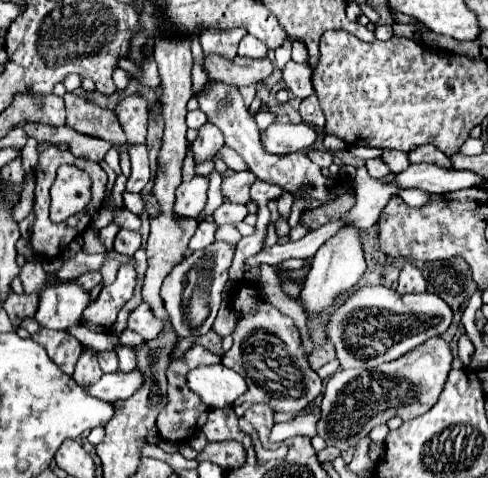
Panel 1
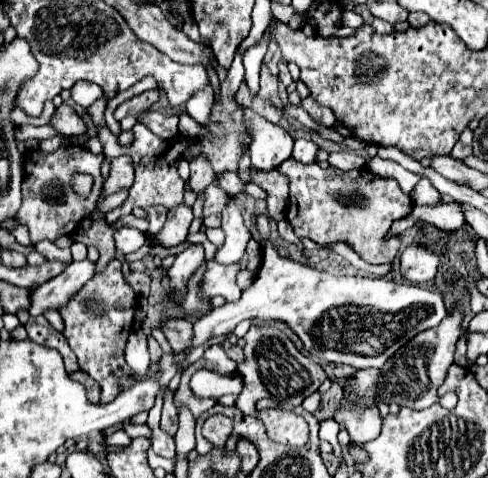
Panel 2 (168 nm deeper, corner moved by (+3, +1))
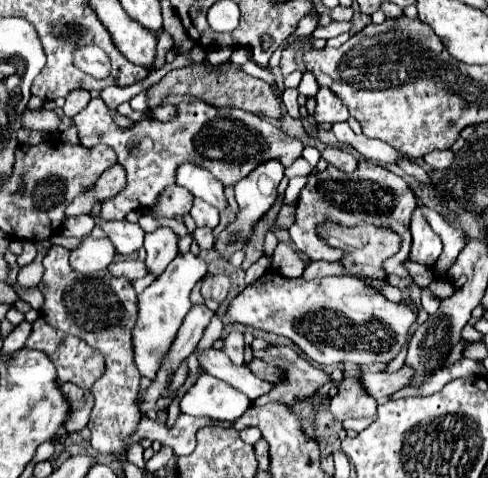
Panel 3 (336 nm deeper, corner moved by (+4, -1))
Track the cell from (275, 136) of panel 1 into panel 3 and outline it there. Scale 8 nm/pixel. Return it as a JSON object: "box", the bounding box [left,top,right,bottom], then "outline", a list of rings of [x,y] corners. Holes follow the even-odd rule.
{"box":[214,161,284,261],"outline":[[[266,161],[266,163],[258,165],[248,177],[244,177],[242,181],[238,181],[234,185],[234,197],[236,197],[236,203],[238,203],[236,219],[232,223],[228,223],[228,227],[214,241],[214,251],[218,253],[218,257],[222,261],[228,261],[236,251],[240,251],[248,243],[248,239],[252,237],[254,225],[274,205],[274,201],[278,197],[276,189],[278,189],[278,183],[282,181],[282,177],[284,177],[284,167],[278,161]]]}

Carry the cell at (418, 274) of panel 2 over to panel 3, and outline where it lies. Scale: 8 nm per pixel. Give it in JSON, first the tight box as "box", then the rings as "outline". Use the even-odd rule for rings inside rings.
{"box":[410,207,442,267],"outline":[[[416,207],[416,211],[412,213],[410,231],[412,231],[412,253],[410,253],[412,261],[422,263],[426,267],[434,265],[442,253],[442,241],[428,225],[420,207]]]}

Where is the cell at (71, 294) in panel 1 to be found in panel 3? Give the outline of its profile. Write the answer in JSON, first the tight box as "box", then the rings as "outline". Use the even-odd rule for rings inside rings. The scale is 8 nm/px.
{"box":[70,237,116,273],"outline":[[[84,237],[80,245],[70,255],[70,265],[78,273],[90,273],[106,269],[116,255],[116,249],[112,247],[112,241],[108,237]]]}

